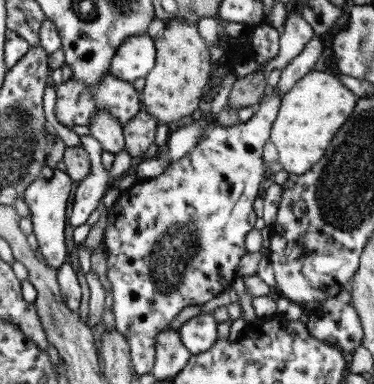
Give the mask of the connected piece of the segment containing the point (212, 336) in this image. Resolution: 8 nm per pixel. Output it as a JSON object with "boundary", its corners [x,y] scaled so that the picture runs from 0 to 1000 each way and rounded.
{"boundary":[[[540,815],[481,852],[481,888],[511,922],[545,919],[583,888],[580,852],[583,836],[570,818]]]}

